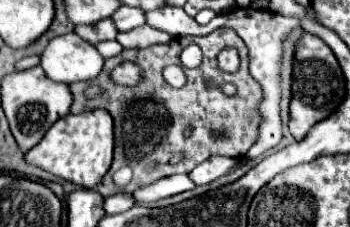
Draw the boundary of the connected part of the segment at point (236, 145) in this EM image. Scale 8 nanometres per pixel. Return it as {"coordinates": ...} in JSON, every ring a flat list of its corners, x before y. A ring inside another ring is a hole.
{"coordinates":[[220,28,220,30,216,30,208,36,200,36,200,38,174,38,170,44,156,44,156,46,150,46,144,50,122,50,118,56,108,58,104,62,100,76,90,80,88,86,100,86,102,94,96,98,86,98,84,82,70,84,72,96,76,94,70,112,80,114,84,110,106,108,114,118,114,136,116,136,114,162,112,162,112,168,102,178,102,182,96,186,96,192,100,192,102,196,112,196,116,192,132,192,132,190,146,186,150,182,156,182,158,178,164,178,164,176,188,174,194,166,198,166,200,162,204,162,206,158,216,156,216,154,244,158,248,148,256,142,256,132,258,132,258,122,260,122,260,116,256,114,256,106,262,100,262,90,256,84,256,80,248,74,248,54,246,54,246,46,244,46,242,38,238,38,238,34,232,32,230,28],[188,44,198,44,204,52,204,60,198,68,186,70,186,84,182,88,170,88,162,78,162,70,170,64,178,64,180,52],[224,48,236,48,240,52,240,68,234,74,218,68,216,56],[124,60,132,60,144,68,144,74,150,78,150,92,130,92,130,88,116,86,110,82,110,78,108,78,110,70],[222,82,232,82,236,86,236,94,224,96,218,90,218,84,222,84],[130,124,134,124,134,134,132,134,134,140,132,140,132,136,130,136,130,140,126,140,126,126,130,126],[186,128,192,130,188,138,184,138],[178,152,182,152,184,158,178,164,170,164,172,156],[154,160,160,162,158,176,144,172,144,166],[120,166,130,166,134,170,132,182,124,188,118,188,112,182,112,174]]}

